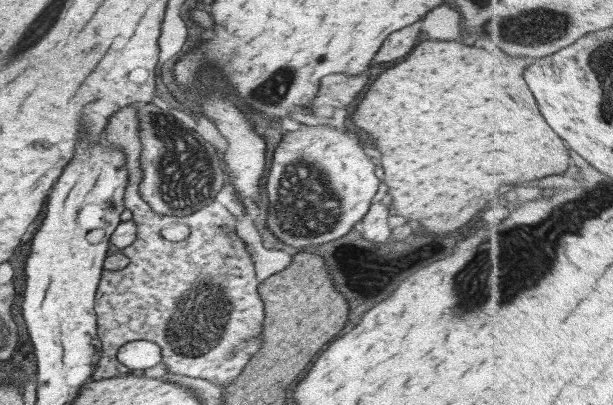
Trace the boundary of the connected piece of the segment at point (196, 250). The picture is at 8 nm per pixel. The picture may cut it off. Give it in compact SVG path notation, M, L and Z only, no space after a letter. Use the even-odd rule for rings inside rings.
M141 104L127 105L115 114L111 115L109 122L105 125L103 130L104 140L111 145L111 147L117 147L121 149L121 153L125 155L124 167L126 168L126 185L124 188L124 195L122 196L123 206L125 210L131 212L131 221L135 225L135 236L133 242L125 248L120 249L120 253L129 259L129 262L121 270L101 270L99 274L99 282L97 282L96 291L94 292L94 301L92 310L96 316L96 335L100 347L100 355L98 356L99 362L94 367L91 376L88 380L103 380L107 378L113 378L118 375L123 375L128 372L128 368L121 365L116 360L116 352L120 346L123 346L126 342L135 340L147 340L154 342L160 348L160 362L165 366L167 373L179 374L181 376L189 377L190 379L203 379L213 380L217 384L227 384L229 380L233 380L241 368L247 364L249 356L259 348L259 342L257 342L257 334L259 334L259 326L261 326L261 320L263 320L263 303L256 291L256 286L259 281L254 273L254 264L250 259L250 254L246 249L244 242L238 237L236 233L236 217L229 213L225 207L219 202L213 201L211 204L200 208L197 212L189 213L189 216L161 216L156 212L153 212L150 206L139 196L138 184L141 180L141 169L139 164L139 154L141 154L141 144L138 139L138 123L139 117L137 117L137 110Z

